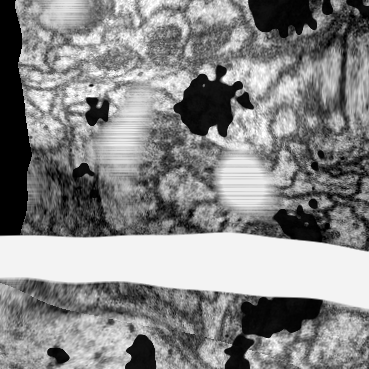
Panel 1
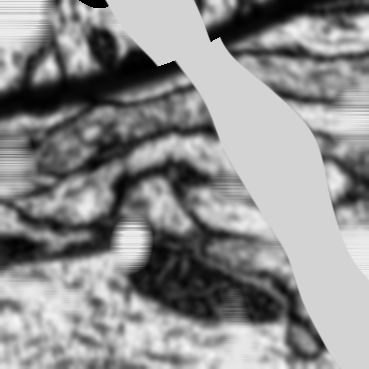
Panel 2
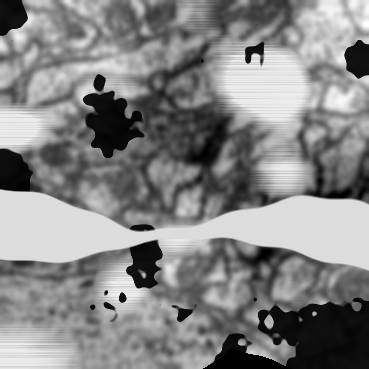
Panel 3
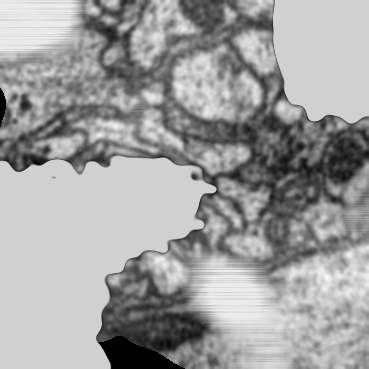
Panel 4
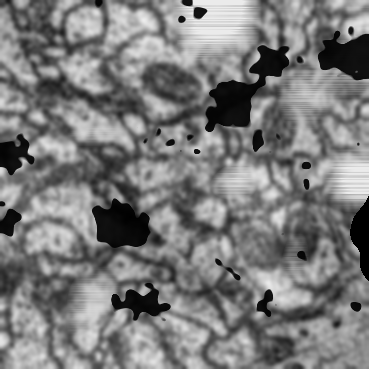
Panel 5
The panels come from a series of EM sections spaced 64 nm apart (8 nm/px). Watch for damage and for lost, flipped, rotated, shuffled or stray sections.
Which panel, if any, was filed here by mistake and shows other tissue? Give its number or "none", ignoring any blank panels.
2

